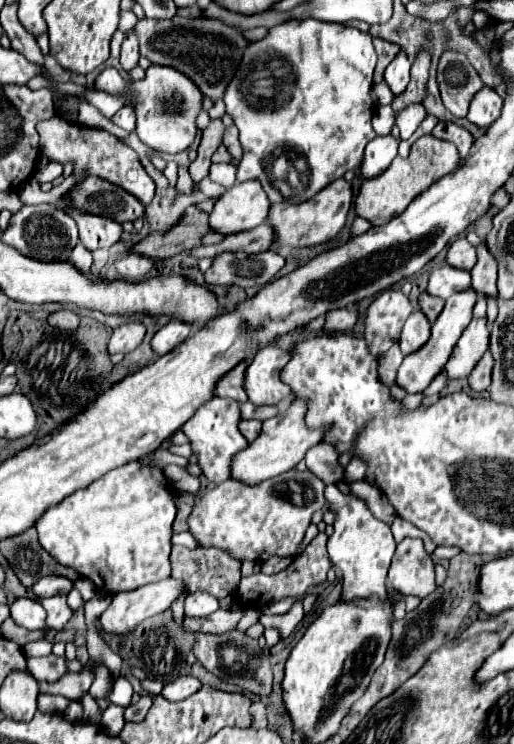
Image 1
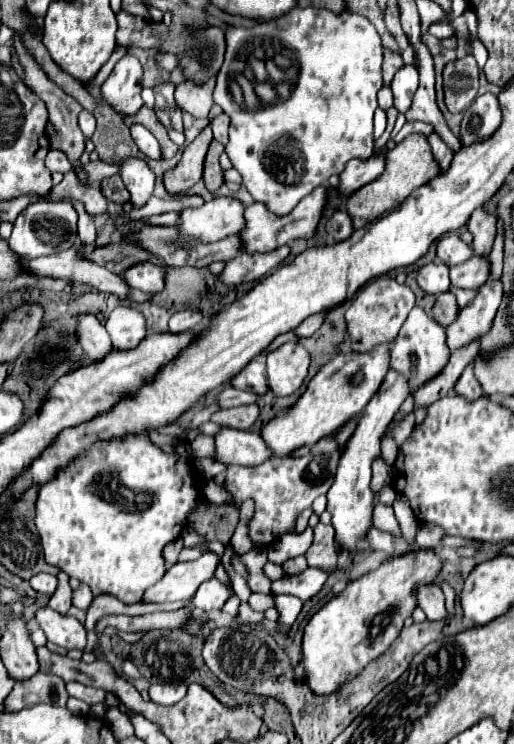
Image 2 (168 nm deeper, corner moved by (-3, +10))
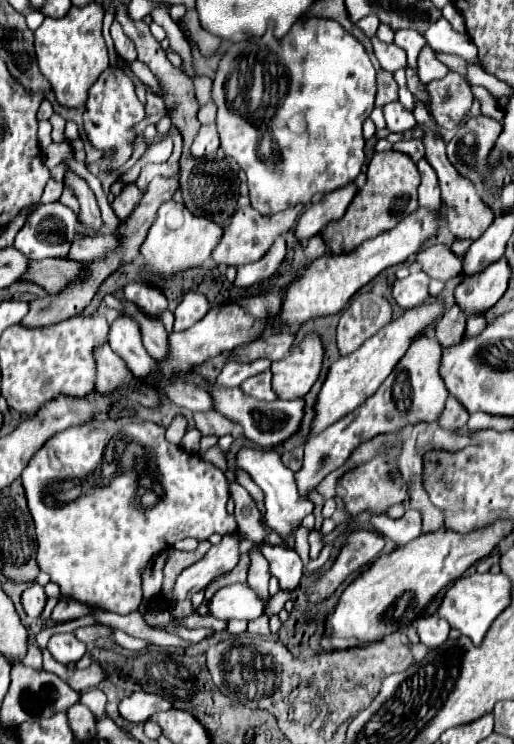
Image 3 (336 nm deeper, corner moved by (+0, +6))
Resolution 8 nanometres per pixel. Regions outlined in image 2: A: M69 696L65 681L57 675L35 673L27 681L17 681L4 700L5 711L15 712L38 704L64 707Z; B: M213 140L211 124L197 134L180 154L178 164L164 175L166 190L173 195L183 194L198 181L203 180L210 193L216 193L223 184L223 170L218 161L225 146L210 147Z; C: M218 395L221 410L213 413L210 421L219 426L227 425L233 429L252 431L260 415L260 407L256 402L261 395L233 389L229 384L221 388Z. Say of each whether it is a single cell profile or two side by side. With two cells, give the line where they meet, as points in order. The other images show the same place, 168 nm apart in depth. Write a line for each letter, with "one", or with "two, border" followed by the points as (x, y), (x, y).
A: one
B: two, border (208, 149), (204, 159), (203, 179)
C: two, border (255, 404), (242, 404), (221, 409)

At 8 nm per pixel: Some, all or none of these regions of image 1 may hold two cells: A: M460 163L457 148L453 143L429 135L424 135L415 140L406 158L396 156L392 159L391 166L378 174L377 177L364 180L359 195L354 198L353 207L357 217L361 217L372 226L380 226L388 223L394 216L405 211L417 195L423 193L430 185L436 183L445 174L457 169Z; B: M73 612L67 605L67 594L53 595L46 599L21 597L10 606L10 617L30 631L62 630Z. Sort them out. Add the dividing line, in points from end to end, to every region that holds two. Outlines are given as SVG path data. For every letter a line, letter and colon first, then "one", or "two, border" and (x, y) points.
A: one
B: two, border (40, 600), (39, 602), (45, 611), (45, 623), (48, 628)

